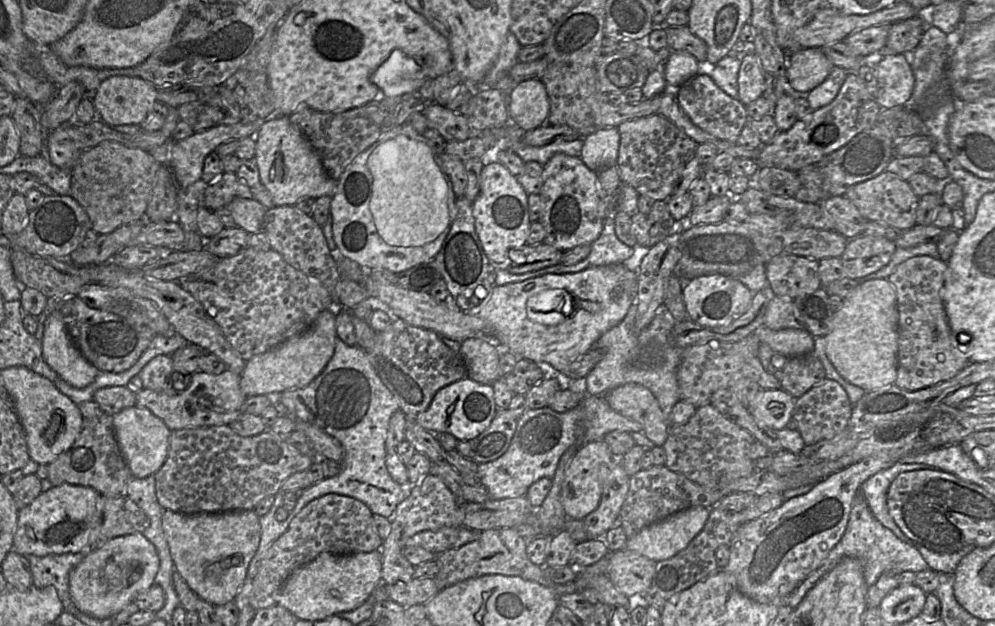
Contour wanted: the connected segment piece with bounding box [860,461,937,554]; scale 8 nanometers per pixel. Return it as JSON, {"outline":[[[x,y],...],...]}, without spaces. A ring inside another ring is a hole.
{"outline":[[[897,461],[888,469],[881,470],[869,478],[860,488],[874,517],[886,528],[890,529],[900,540],[914,546],[921,554],[916,542],[909,539],[897,526],[889,514],[887,507],[887,492],[893,480],[903,472],[922,469],[935,469],[925,464],[905,464]]]}

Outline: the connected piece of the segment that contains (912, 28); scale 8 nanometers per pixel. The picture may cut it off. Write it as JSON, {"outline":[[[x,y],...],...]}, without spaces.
{"outline":[[[918,16],[893,23],[885,49],[880,51],[882,57],[887,54],[912,53],[925,30],[925,23]]]}

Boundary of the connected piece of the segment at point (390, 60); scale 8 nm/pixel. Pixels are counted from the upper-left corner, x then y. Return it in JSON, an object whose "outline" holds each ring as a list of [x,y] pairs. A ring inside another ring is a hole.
{"outline":[[[394,49],[388,58],[374,71],[371,82],[386,84],[385,79],[422,79],[421,67],[399,49]]]}

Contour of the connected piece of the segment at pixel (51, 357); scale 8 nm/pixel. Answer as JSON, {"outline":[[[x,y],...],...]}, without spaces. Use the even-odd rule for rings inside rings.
{"outline":[[[52,306],[51,312],[47,316],[44,324],[44,333],[42,338],[42,357],[44,361],[50,366],[50,368],[52,368],[61,379],[63,379],[68,384],[76,388],[83,388],[90,384],[94,380],[99,371],[93,364],[86,360],[84,356],[76,348],[76,346],[74,345],[70,336],[67,333],[63,321],[52,312]]]}

